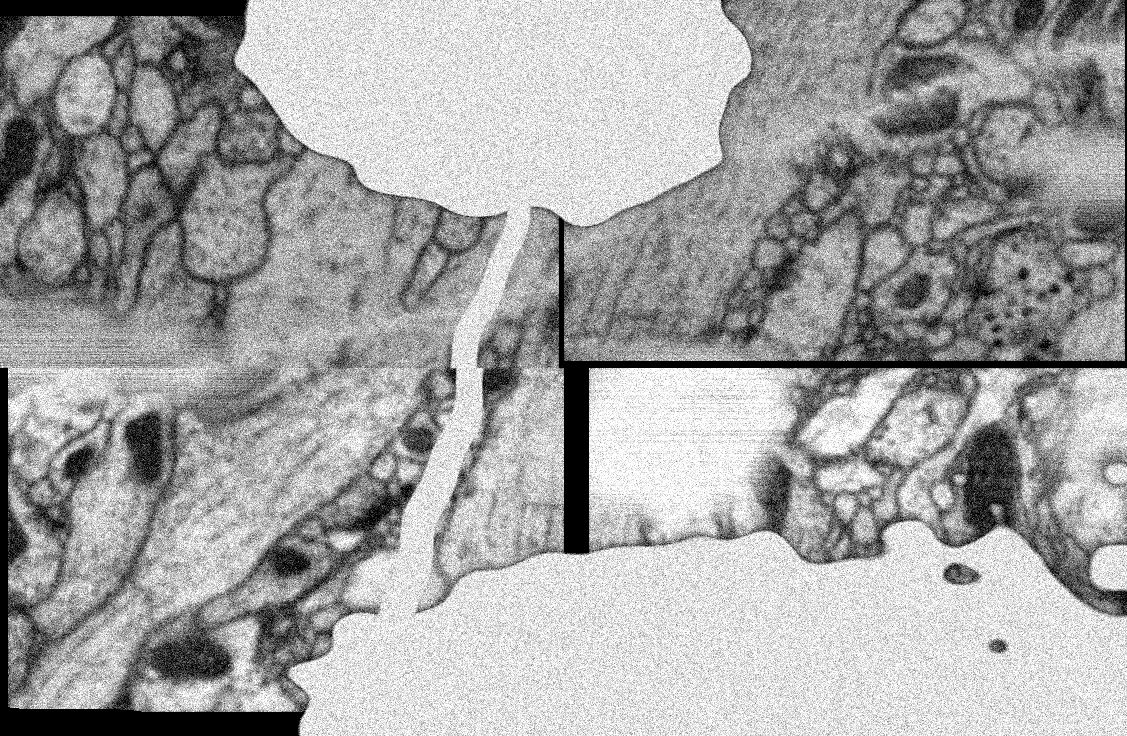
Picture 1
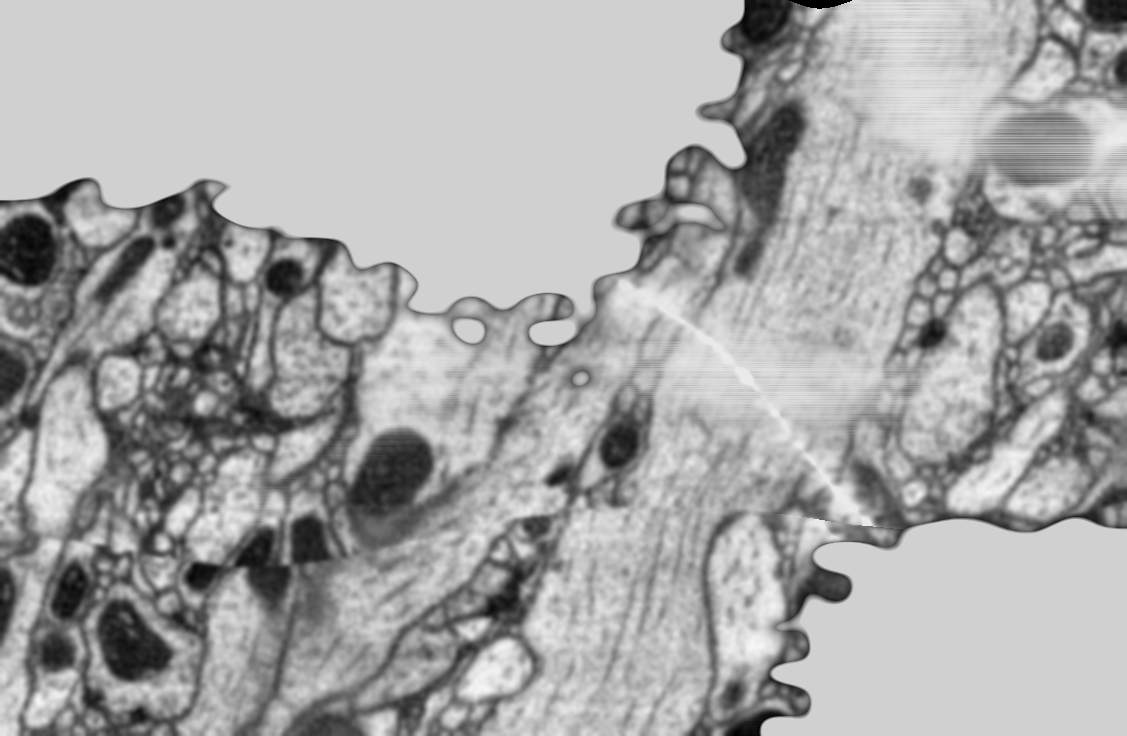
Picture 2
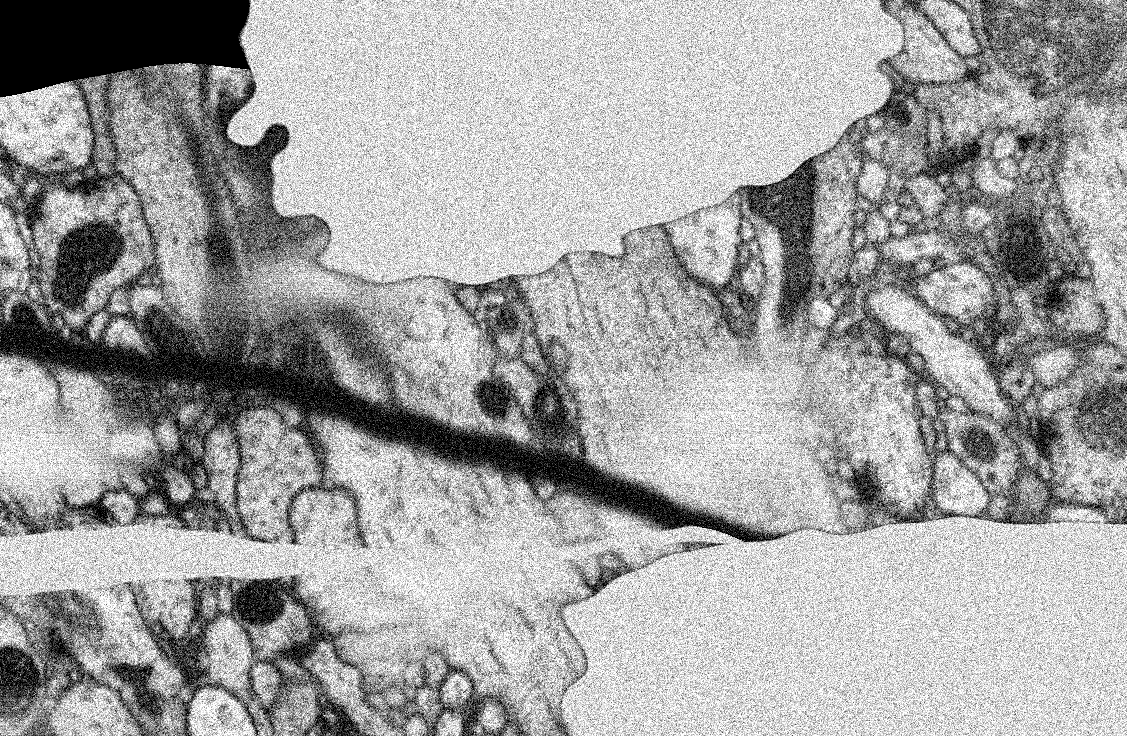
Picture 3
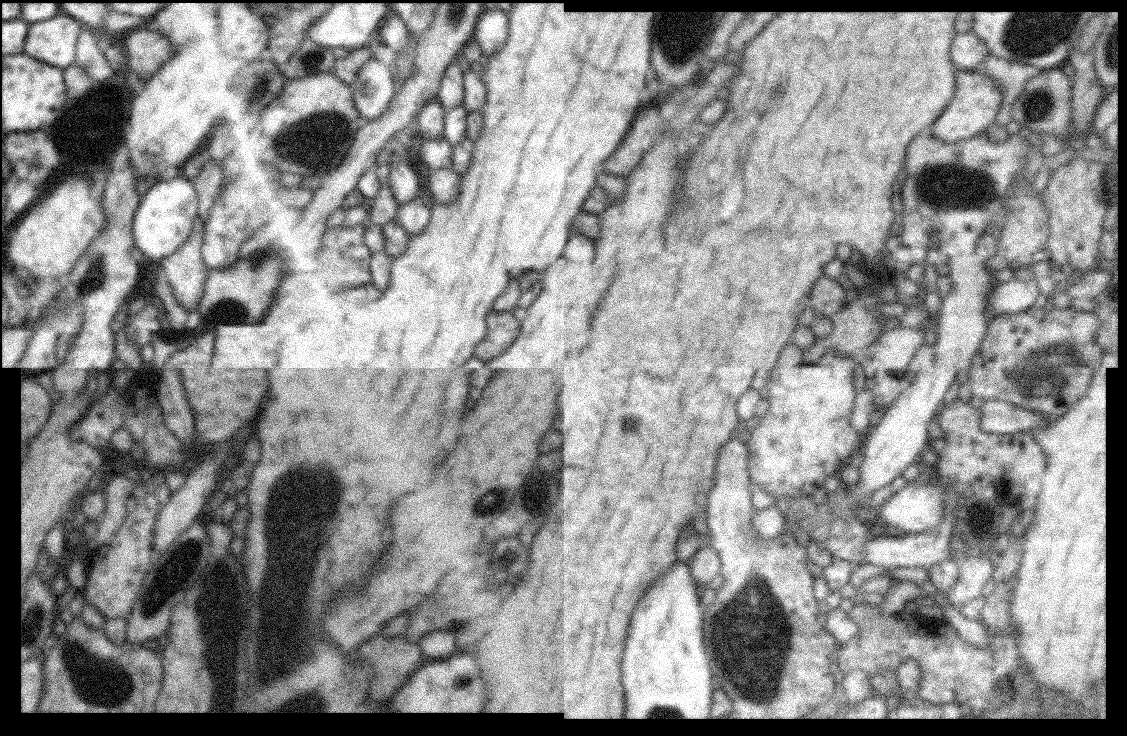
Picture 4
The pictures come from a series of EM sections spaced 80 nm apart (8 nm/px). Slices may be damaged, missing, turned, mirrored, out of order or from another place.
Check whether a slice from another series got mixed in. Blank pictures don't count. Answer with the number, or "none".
none

